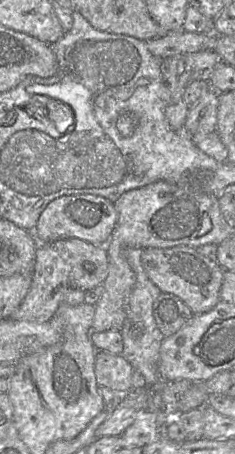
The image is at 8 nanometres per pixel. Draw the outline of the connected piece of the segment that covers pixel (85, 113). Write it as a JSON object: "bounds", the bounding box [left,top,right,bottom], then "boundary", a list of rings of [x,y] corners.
{"bounds":[24,75,100,133],"boundary":[[[54,75],[43,78],[38,76],[27,76],[24,87],[27,87],[29,92],[37,95],[45,95],[57,99],[71,107],[75,117],[74,129],[70,133],[75,132],[91,132],[92,130],[100,130],[93,107],[92,107],[92,93],[81,83],[74,80],[62,80],[61,75]]]}

